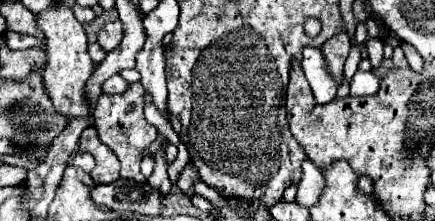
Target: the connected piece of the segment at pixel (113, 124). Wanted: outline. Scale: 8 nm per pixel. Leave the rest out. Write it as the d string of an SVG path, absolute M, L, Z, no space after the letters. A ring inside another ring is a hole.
M132 84L124 94L102 94L96 102L94 108L94 126L98 130L98 136L104 144L110 146L110 150L118 156L120 160L120 176L122 178L132 178L136 182L146 180L140 174L140 162L144 156L144 150L158 138L158 130L146 122L144 118L144 86L142 84Z

